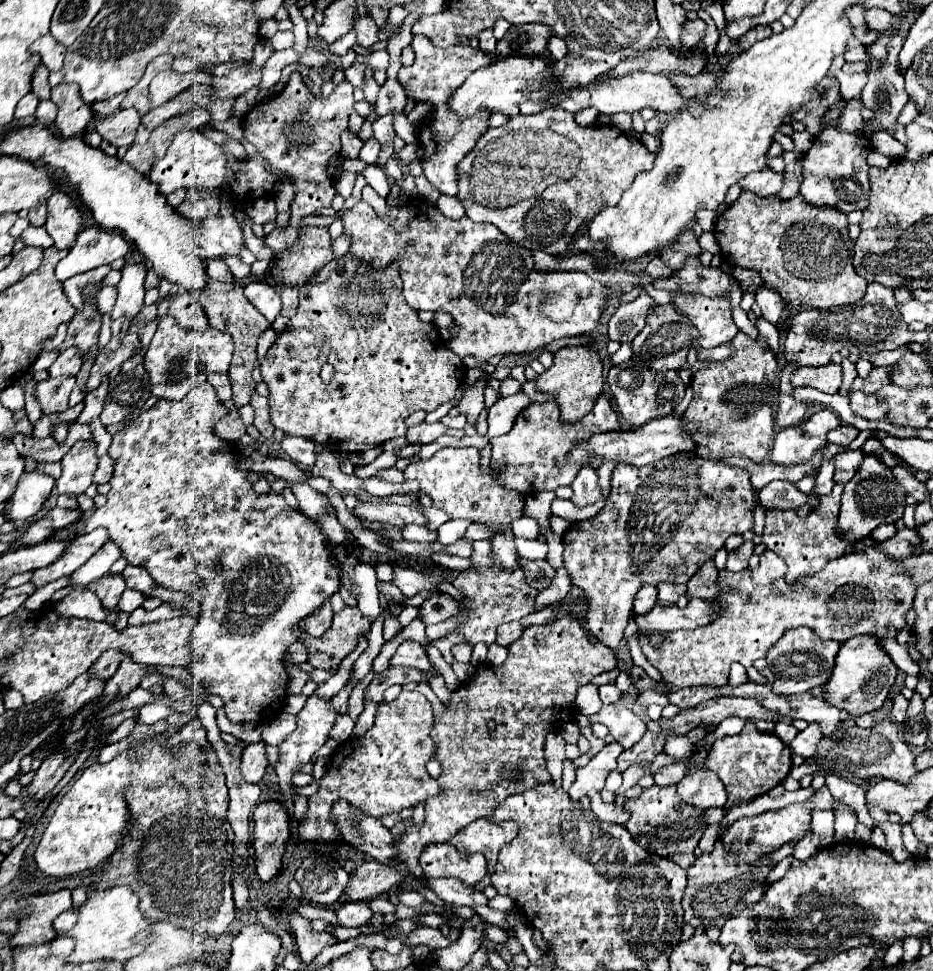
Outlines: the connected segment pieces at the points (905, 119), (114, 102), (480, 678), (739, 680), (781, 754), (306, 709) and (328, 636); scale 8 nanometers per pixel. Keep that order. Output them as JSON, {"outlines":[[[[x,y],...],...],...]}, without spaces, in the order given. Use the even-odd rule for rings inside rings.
{"outlines":[[[[909,100],[907,102],[907,106],[903,108],[903,112],[901,112],[901,116],[899,116],[899,124],[903,124],[903,126],[907,126],[909,122],[913,122],[915,118],[917,118],[917,108],[915,108],[915,102],[913,100]]],[[[125,92],[117,94],[117,96],[113,96],[113,98],[107,98],[107,100],[101,100],[101,102],[95,102],[91,108],[93,108],[95,114],[99,114],[99,116],[109,116],[109,114],[113,114],[115,110],[119,110],[119,104],[121,104],[123,96],[125,96]]],[[[561,616],[552,624],[539,626],[527,626],[521,634],[519,640],[507,646],[509,656],[501,666],[479,666],[473,680],[467,682],[465,690],[455,690],[451,698],[451,706],[447,706],[447,712],[435,720],[435,726],[431,730],[431,738],[435,742],[435,752],[433,760],[441,762],[441,776],[437,778],[439,784],[445,788],[441,798],[431,798],[425,802],[425,820],[423,824],[409,824],[405,832],[397,838],[395,842],[395,864],[381,864],[375,860],[365,860],[355,876],[351,878],[343,898],[351,902],[359,900],[369,900],[379,896],[381,892],[387,892],[389,888],[397,886],[405,876],[413,874],[417,868],[417,860],[421,850],[431,844],[431,842],[447,842],[457,830],[467,826],[469,822],[477,818],[485,818],[491,814],[491,810],[501,804],[507,796],[519,794],[525,790],[531,790],[543,782],[551,782],[551,776],[545,768],[545,756],[543,756],[543,742],[545,734],[551,726],[563,726],[565,722],[571,720],[571,712],[575,708],[575,697],[577,690],[591,682],[593,676],[613,670],[617,666],[615,656],[611,654],[609,648],[601,646],[599,642],[595,644],[589,632],[573,618]],[[493,718],[497,722],[495,732],[487,734],[487,720]],[[509,770],[521,770],[523,780],[519,784],[497,784],[497,780],[511,780]]],[[[733,663],[729,671],[728,684],[733,688],[733,686],[739,686],[748,681],[748,675],[746,673],[745,667],[739,663]]],[[[747,722],[739,734],[723,736],[713,742],[711,752],[705,756],[703,768],[715,772],[723,782],[727,790],[725,810],[729,810],[733,804],[749,802],[781,784],[781,780],[791,770],[791,748],[783,744],[775,734],[759,732],[751,722]]],[[[317,694],[309,696],[309,698],[307,698],[307,704],[303,706],[303,710],[297,714],[297,728],[295,728],[295,732],[291,732],[291,734],[283,740],[283,744],[279,746],[281,756],[279,756],[279,764],[275,766],[279,792],[281,792],[287,800],[293,802],[295,796],[297,796],[297,790],[295,790],[297,786],[291,782],[291,780],[293,780],[293,774],[299,772],[303,764],[311,762],[313,754],[329,740],[329,732],[331,732],[331,728],[333,728],[333,724],[335,724],[335,716],[337,716],[337,710],[331,706],[331,700],[319,698]]],[[[345,608],[341,614],[335,616],[333,626],[319,638],[309,636],[301,626],[293,628],[293,634],[299,642],[305,644],[309,658],[307,662],[313,668],[337,668],[337,664],[355,648],[357,636],[367,634],[371,622],[359,612],[359,608]]]]}

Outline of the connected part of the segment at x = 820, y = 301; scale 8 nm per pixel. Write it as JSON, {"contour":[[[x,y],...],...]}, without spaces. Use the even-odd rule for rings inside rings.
{"contour":[[[747,190],[741,192],[741,196],[717,218],[713,232],[725,262],[729,262],[731,266],[759,270],[765,284],[773,286],[773,290],[777,290],[781,298],[793,304],[807,304],[827,310],[831,306],[853,304],[865,294],[867,282],[859,274],[855,274],[853,242],[847,230],[847,214],[843,214],[841,210],[835,210],[831,206],[811,206],[801,196],[795,196],[791,200],[759,198],[757,194],[751,194]]]}

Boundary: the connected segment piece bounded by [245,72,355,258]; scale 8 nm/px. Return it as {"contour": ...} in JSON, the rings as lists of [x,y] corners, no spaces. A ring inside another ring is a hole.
{"contour":[[[293,72],[281,94],[265,104],[257,104],[249,114],[245,114],[245,138],[257,148],[263,160],[291,176],[291,182],[297,186],[297,194],[291,202],[289,226],[285,228],[289,232],[271,232],[263,238],[265,246],[273,250],[273,258],[283,250],[289,250],[289,246],[295,246],[301,234],[297,230],[301,230],[301,220],[305,216],[315,216],[319,208],[331,208],[335,190],[325,166],[329,158],[341,150],[339,134],[347,130],[349,114],[354,110],[353,92],[354,87],[345,82],[335,86],[331,96],[321,98],[309,92],[309,86],[301,80],[299,72]]]}

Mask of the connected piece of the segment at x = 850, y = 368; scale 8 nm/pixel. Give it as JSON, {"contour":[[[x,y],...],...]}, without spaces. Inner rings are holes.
{"contour":[[[843,358],[841,366],[843,366],[843,386],[841,386],[839,394],[843,394],[843,396],[849,396],[849,388],[851,388],[851,382],[857,378],[857,372],[855,372],[855,364],[853,364],[849,358]]]}

